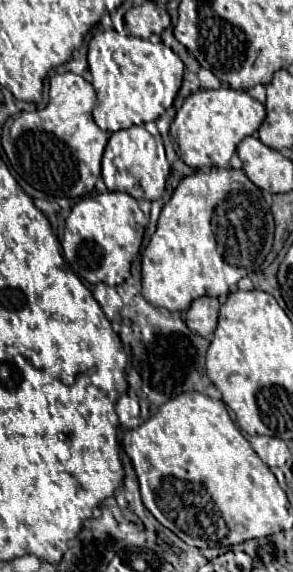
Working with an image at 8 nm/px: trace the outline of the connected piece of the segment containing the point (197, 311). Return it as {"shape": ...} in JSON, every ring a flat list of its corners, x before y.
{"shape":[[200,297,196,299,188,313,186,313,186,325,190,327,190,331,208,337,214,333,216,325,218,325,218,309,220,303,214,297]]}

